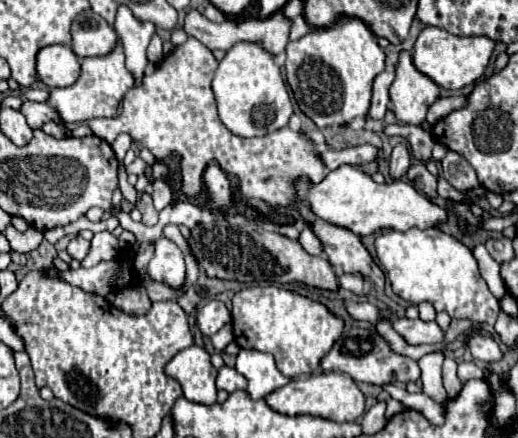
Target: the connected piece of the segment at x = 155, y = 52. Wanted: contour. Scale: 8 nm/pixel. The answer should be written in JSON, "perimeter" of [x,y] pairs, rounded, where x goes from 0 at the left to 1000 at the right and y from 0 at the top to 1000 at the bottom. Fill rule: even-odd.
{"perimeter":[[[299,78],[288,96],[288,110],[284,110],[284,137],[303,146],[311,132],[315,132],[315,91]]]}

